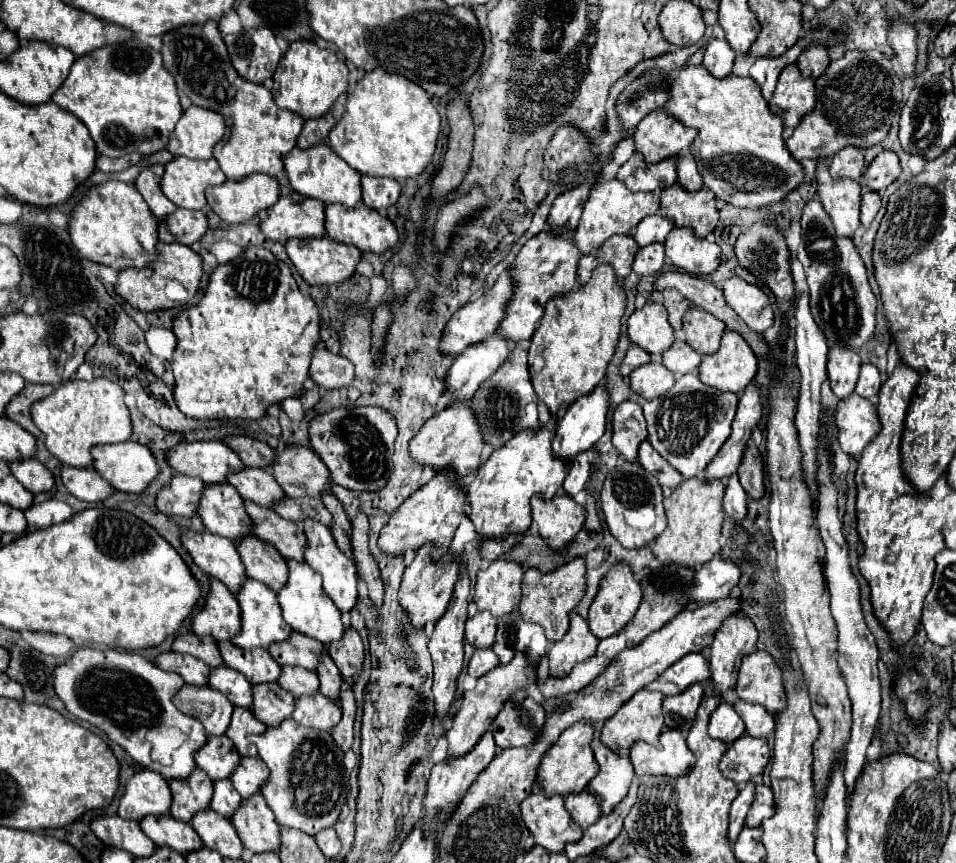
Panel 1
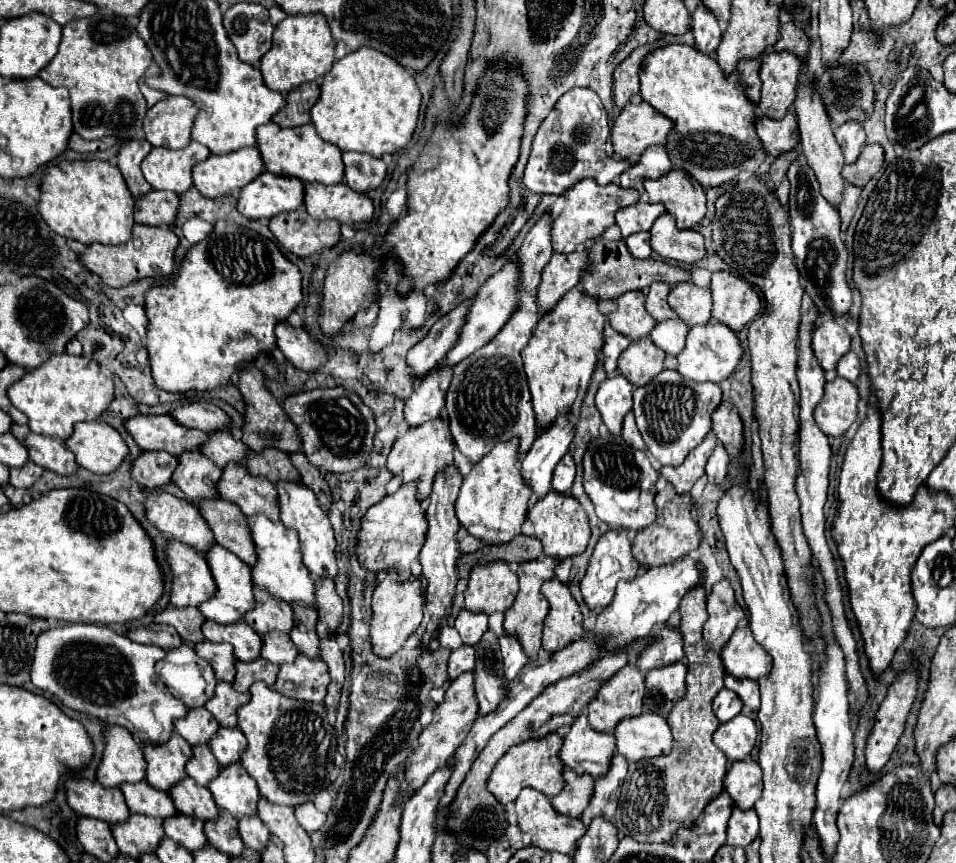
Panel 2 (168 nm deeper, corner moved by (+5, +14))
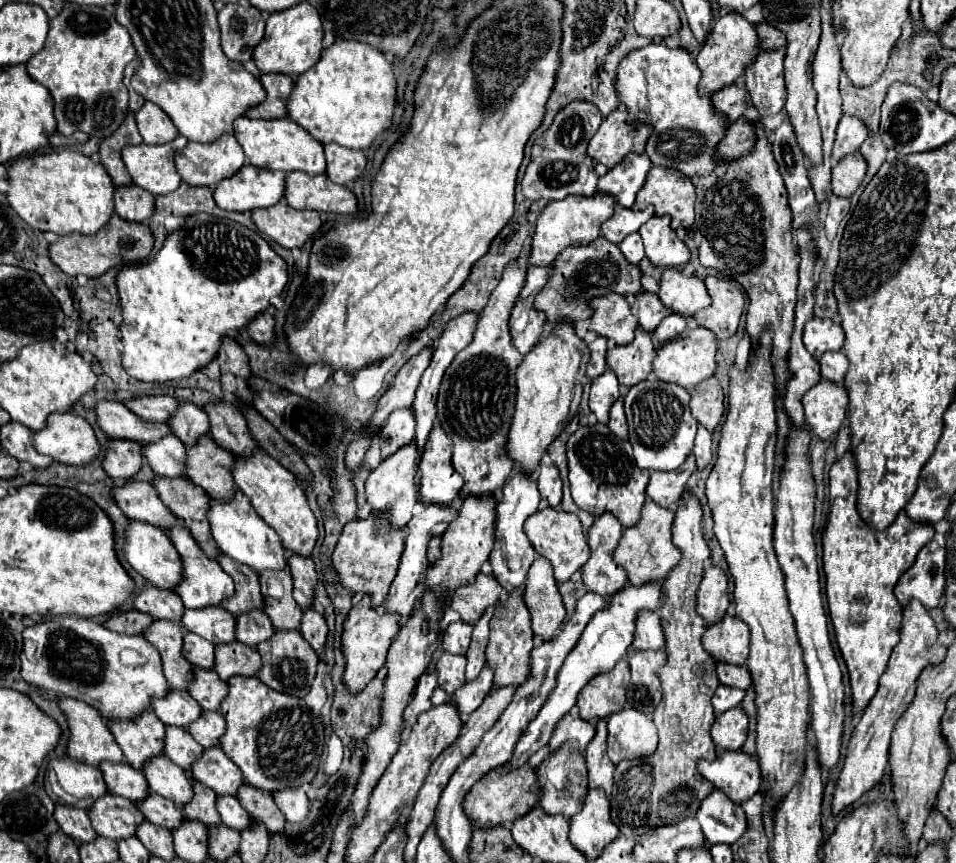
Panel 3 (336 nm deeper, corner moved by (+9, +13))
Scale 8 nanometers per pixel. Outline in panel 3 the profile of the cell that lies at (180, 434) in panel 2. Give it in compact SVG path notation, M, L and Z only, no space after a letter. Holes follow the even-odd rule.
M97 401L95 413L97 425L111 439L131 439L147 443L171 435L171 429L165 423L151 423L139 419L135 413L127 411L127 407L117 401Z

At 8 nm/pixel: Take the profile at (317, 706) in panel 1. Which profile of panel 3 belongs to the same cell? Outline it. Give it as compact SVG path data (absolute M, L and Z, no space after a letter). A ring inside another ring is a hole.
M275 629L273 637L257 645L257 653L261 655L261 669L257 671L257 677L271 689L293 695L293 697L305 697L311 689L311 683L315 679L315 667L317 667L317 653L313 647L303 639L301 631L297 629Z

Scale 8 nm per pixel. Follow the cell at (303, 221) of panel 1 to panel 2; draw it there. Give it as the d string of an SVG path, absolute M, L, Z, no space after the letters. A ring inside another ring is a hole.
M271 172L247 184L237 200L237 210L251 220L271 220L281 212L293 212L305 204L305 184L299 178L283 178Z

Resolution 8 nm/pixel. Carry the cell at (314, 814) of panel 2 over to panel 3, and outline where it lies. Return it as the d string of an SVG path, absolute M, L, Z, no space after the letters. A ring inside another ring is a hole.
M285 787L273 791L273 799L287 821L301 823L309 813L309 799L301 787Z

